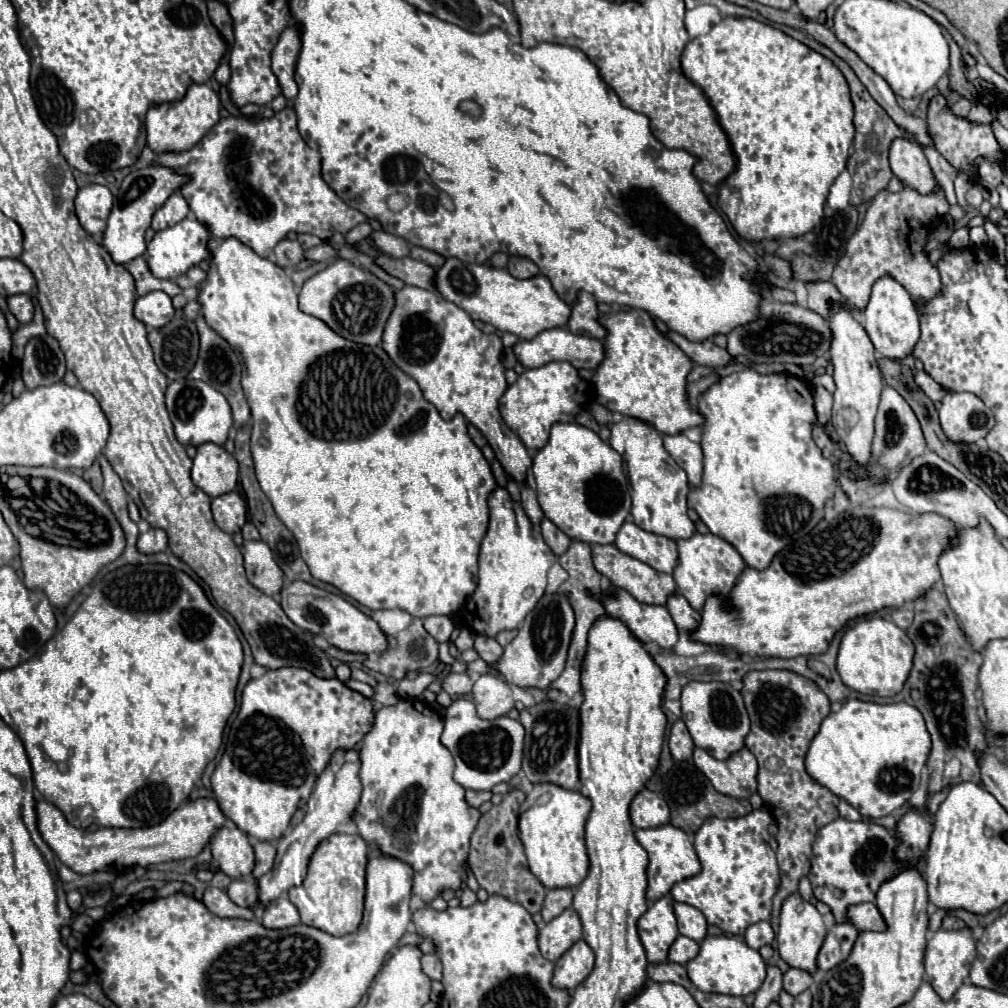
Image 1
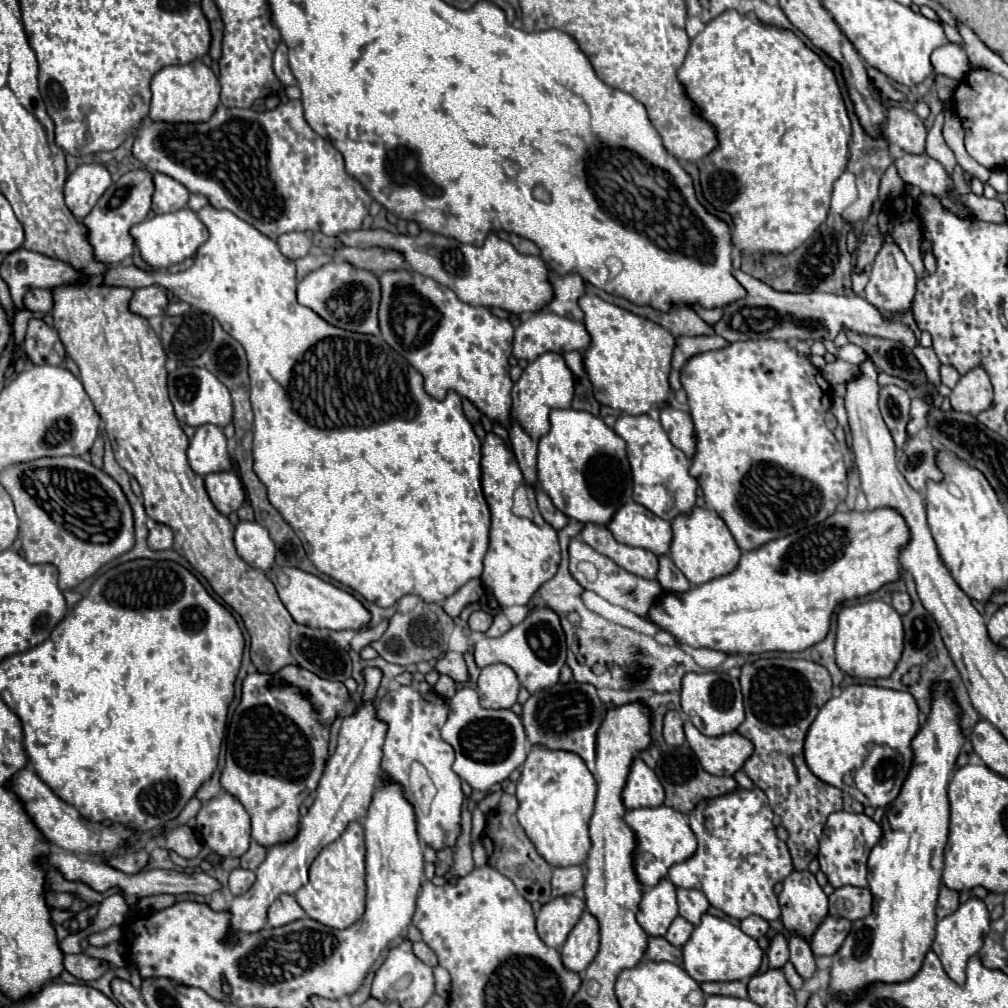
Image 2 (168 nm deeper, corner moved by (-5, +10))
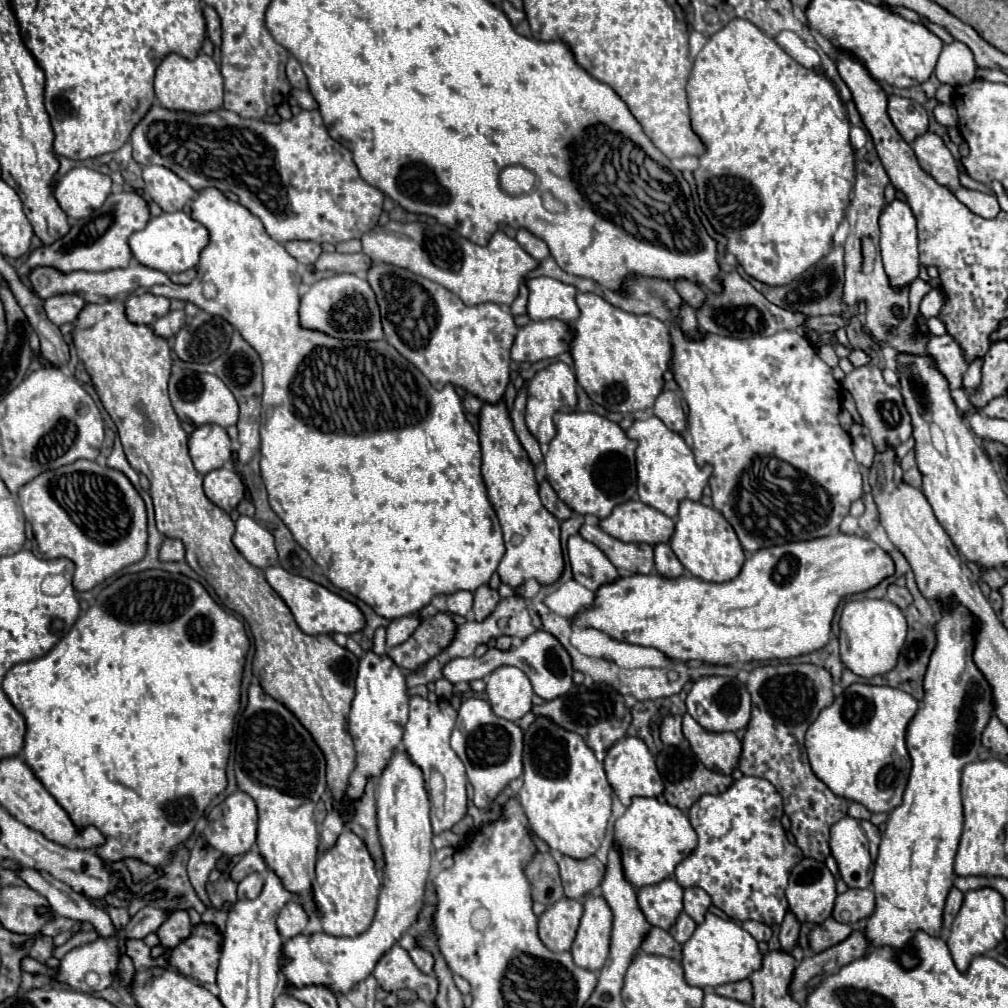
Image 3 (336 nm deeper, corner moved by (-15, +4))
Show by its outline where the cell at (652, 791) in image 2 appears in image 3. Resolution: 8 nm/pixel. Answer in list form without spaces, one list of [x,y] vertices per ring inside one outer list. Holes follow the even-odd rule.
[[[625,737],[615,741],[603,759],[607,781],[613,787],[617,799],[627,807],[633,797],[661,797],[663,795],[663,781],[655,767],[655,759],[647,745],[639,737]]]

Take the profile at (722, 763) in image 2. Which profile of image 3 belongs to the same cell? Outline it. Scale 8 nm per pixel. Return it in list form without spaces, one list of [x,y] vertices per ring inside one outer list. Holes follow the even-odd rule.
[[[689,713],[683,715],[683,735],[689,741],[697,759],[711,771],[731,775],[737,767],[741,741],[735,733],[705,731]]]

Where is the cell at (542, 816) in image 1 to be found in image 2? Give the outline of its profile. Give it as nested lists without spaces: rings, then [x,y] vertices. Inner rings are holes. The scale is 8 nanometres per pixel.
[[[541,745],[531,747],[521,767],[521,779],[517,781],[517,819],[537,853],[551,867],[585,863],[591,849],[587,825],[593,813],[595,791],[597,783],[581,757],[567,751],[549,751]]]

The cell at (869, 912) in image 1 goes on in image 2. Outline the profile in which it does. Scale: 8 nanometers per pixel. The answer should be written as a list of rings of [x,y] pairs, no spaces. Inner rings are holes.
[[[839,887],[829,897],[829,915],[845,917],[849,921],[863,919],[871,913],[871,891],[859,887]]]

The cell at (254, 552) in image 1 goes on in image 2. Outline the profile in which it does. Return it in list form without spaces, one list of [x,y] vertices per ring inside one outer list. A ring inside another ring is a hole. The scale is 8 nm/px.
[[[241,521],[235,529],[235,547],[245,563],[255,569],[269,571],[275,563],[275,543],[269,531],[255,521]]]

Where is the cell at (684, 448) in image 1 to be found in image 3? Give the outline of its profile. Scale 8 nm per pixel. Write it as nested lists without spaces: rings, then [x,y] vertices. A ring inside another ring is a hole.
[[[665,389],[657,397],[657,401],[653,405],[653,413],[669,429],[673,429],[677,433],[683,433],[683,429],[685,429],[685,413],[683,413],[683,407],[681,407],[681,395],[679,393]]]

